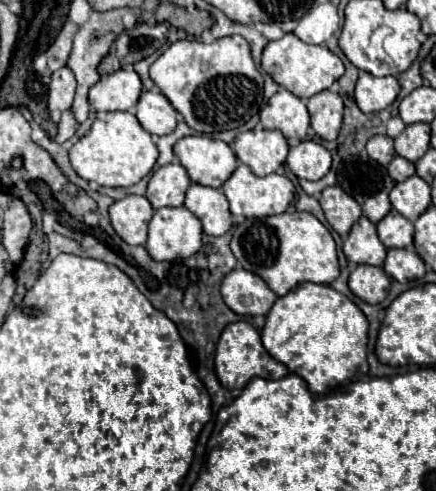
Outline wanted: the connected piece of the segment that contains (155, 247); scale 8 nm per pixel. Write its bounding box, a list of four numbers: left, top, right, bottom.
[146,207,202,261]

